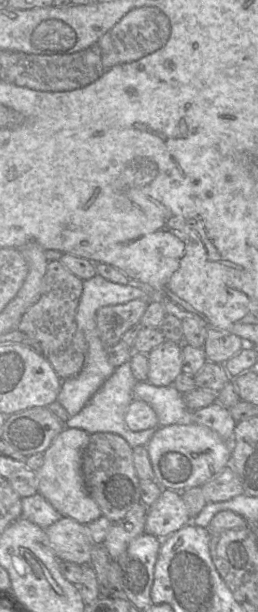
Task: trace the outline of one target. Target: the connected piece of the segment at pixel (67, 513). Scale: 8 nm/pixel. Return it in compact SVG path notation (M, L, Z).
M64 428L44 451L42 466L35 472L38 493L63 517L70 517L87 525L103 515L99 505L90 496L84 481L82 459L90 440L90 434L79 428Z

